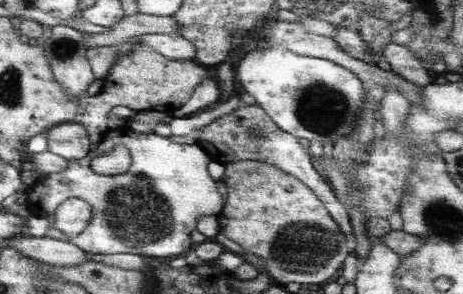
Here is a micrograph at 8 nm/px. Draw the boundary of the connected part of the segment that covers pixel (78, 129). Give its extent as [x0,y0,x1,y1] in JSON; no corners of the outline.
[45,123,91,162]

